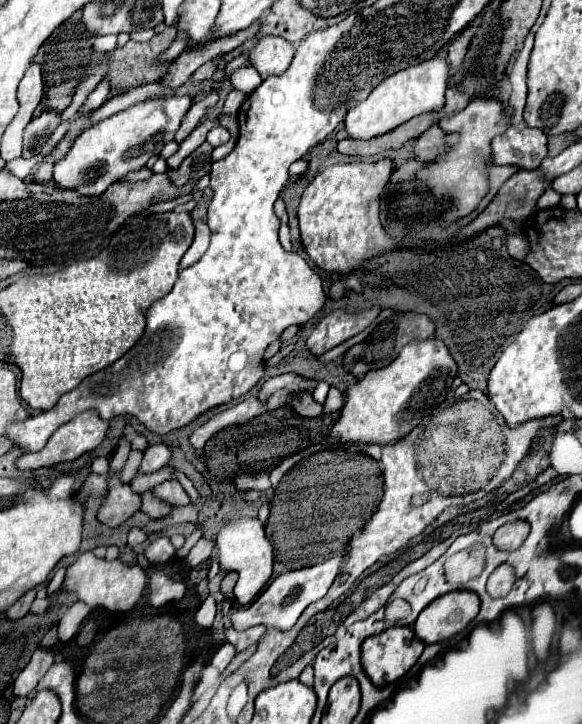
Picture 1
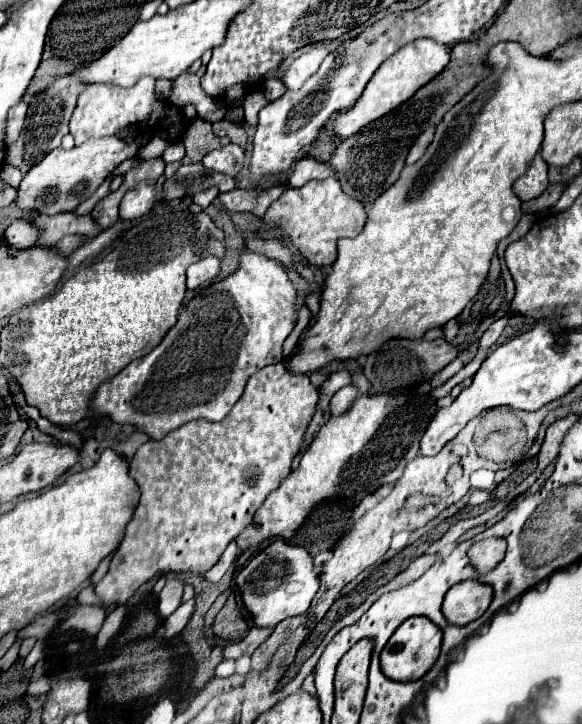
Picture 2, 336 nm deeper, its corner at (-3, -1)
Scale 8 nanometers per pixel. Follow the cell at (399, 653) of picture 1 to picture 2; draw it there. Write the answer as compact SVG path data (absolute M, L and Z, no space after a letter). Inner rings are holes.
M411 617L407 619L389 639L381 653L381 669L393 681L417 681L421 679L437 661L441 651L443 631L429 619Z

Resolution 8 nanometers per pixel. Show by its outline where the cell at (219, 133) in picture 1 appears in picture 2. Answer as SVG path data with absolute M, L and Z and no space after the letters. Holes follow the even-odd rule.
M229 143L207 153L201 163L211 171L235 177L243 169L243 161L245 161L245 151L239 145Z

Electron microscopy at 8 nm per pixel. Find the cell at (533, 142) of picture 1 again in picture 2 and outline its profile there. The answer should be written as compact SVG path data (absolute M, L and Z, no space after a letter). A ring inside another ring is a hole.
M537 155L525 175L515 181L513 191L521 201L531 201L537 199L547 189L547 185L547 163L541 159L541 155Z

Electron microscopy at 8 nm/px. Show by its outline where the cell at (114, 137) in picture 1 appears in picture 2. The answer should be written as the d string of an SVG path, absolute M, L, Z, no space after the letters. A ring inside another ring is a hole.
M119 137L91 139L79 147L65 151L63 147L53 149L45 159L29 169L17 189L17 207L25 213L35 211L41 215L57 215L73 211L79 203L91 197L91 193L105 181L105 177L121 165L121 143Z

